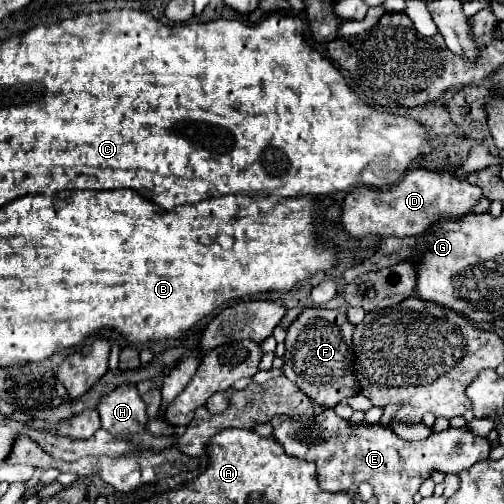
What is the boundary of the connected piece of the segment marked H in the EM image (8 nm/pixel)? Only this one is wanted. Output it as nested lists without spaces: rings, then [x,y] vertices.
[[[120,384],[102,396],[96,406],[102,428],[112,434],[136,434],[146,430],[146,404],[134,384]]]

